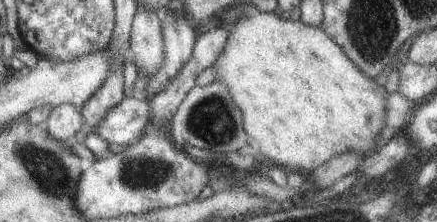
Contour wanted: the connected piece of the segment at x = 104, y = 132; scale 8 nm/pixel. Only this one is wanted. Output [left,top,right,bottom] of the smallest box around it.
[93,97,151,147]

